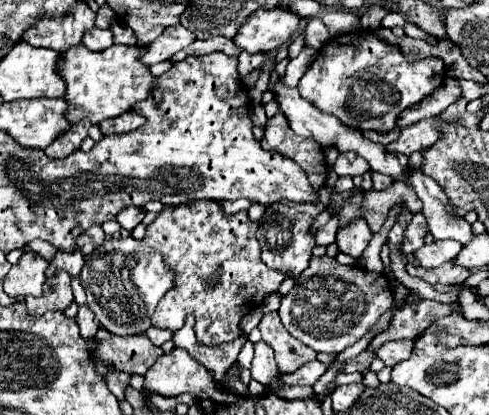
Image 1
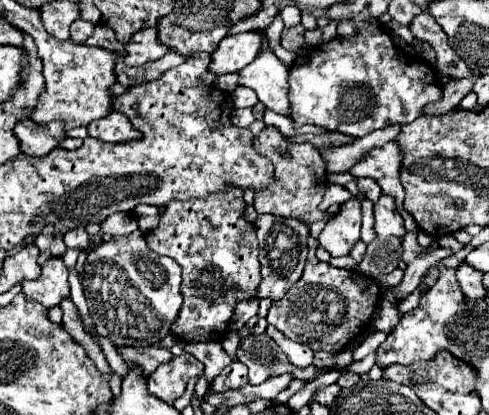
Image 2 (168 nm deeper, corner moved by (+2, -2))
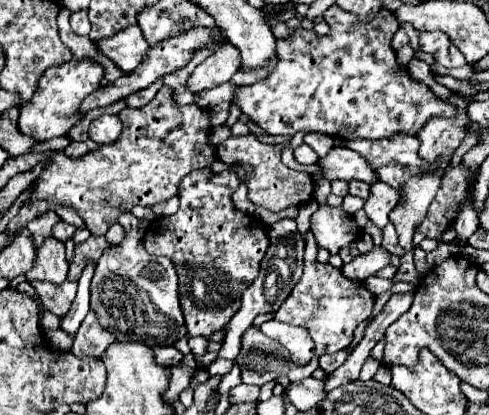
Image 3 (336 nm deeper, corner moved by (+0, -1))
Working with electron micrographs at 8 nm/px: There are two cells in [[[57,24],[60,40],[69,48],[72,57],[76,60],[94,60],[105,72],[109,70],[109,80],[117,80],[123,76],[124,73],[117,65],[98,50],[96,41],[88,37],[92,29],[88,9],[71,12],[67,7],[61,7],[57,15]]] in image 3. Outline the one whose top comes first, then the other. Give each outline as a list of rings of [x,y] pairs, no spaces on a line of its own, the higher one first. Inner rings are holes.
[[[67,7],[59,8],[57,15],[58,33],[61,42],[69,48],[72,57],[76,60],[89,59],[94,60],[104,68],[104,71],[109,70],[109,80],[117,80],[123,76],[123,72],[118,69],[114,62],[110,61],[109,57],[98,50],[96,41],[91,40],[88,35],[74,34],[70,26],[71,10]]]
[[[88,9],[72,12],[70,16],[70,26],[74,34],[88,35],[92,29],[92,24],[88,17]]]

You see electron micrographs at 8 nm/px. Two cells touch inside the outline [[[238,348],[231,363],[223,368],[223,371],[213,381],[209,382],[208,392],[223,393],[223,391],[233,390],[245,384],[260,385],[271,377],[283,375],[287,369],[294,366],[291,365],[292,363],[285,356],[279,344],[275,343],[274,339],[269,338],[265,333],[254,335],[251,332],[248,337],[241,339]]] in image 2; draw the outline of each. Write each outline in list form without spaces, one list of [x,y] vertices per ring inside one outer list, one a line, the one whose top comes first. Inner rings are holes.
[[[265,333],[241,339],[235,358],[248,369],[248,384],[260,385],[271,377],[283,375],[291,369],[289,358],[279,344]]]
[[[232,358],[231,363],[209,383],[208,392],[211,393],[223,393],[223,391],[236,389],[248,384],[248,369],[236,358]]]

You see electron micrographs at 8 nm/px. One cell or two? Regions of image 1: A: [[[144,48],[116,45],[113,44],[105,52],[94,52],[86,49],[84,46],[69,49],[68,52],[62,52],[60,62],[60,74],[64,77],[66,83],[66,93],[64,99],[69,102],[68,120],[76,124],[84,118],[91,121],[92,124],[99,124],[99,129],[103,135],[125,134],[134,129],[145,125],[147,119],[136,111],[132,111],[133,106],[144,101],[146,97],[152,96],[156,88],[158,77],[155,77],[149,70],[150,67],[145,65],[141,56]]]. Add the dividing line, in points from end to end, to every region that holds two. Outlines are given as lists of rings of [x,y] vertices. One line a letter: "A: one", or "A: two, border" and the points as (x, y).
A: two, border (131, 110), (129, 109), (116, 116), (106, 118), (99, 124)

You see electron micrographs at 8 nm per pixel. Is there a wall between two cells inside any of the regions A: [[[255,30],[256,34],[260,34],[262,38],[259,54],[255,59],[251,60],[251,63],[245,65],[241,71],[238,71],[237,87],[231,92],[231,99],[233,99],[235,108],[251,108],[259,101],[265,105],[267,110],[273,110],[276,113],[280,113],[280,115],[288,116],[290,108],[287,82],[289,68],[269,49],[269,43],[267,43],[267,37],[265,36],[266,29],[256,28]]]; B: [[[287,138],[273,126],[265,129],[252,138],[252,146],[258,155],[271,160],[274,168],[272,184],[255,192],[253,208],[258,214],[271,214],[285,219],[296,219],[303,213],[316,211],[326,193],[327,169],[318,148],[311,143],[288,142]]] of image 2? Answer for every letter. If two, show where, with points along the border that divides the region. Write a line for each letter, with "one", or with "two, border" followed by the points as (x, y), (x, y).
A: two, border (237, 87), (243, 86), (251, 89), (258, 100)
B: one

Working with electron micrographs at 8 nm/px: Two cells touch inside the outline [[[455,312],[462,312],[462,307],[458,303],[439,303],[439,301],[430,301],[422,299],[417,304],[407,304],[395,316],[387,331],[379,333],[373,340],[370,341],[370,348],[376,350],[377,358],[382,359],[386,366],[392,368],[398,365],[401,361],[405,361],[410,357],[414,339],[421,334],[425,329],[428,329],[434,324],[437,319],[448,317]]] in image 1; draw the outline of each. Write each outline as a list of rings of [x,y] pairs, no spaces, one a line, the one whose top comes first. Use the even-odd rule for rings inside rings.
[[[422,299],[417,304],[407,304],[395,316],[387,331],[379,333],[370,341],[372,350],[379,350],[387,341],[414,340],[434,324],[437,319],[462,312],[458,303],[439,303]]]
[[[414,340],[387,341],[376,350],[377,358],[382,359],[386,366],[392,368],[410,357],[413,344]]]

